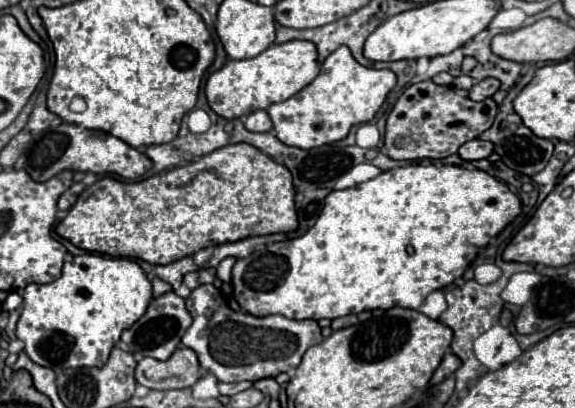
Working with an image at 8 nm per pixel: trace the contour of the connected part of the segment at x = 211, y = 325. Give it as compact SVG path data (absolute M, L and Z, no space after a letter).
M199 285L187 297L187 311L193 317L181 343L197 353L199 365L219 381L259 381L287 373L301 363L303 353L321 343L317 321L293 321L283 315L255 317L245 311L233 311L215 285Z

